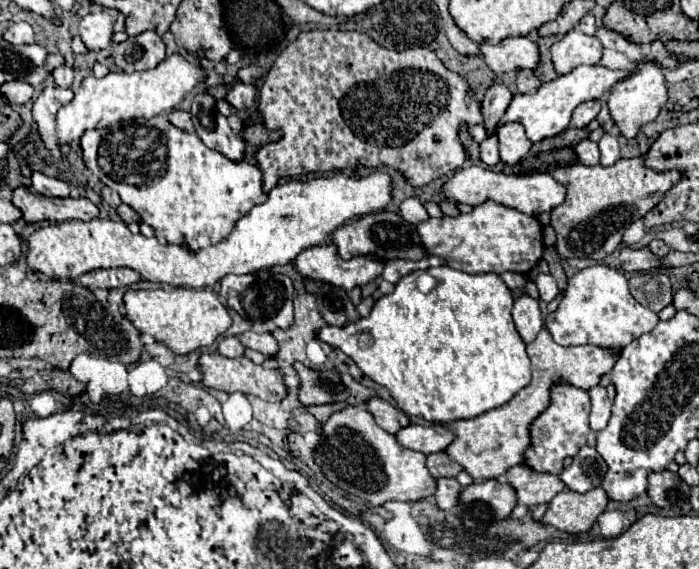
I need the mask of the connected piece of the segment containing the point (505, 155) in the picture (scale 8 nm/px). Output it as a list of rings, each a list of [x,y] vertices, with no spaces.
[[[506,123],[496,135],[500,141],[500,161],[506,165],[516,165],[522,157],[528,155],[532,147],[520,123]]]

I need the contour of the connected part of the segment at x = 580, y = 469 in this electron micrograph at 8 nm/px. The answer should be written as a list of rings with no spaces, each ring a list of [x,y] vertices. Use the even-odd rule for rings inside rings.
[[[582,447],[578,455],[572,459],[570,467],[566,467],[560,473],[560,479],[566,483],[568,489],[576,493],[586,493],[602,485],[606,471],[608,471],[608,465],[598,455],[598,451],[594,447]]]

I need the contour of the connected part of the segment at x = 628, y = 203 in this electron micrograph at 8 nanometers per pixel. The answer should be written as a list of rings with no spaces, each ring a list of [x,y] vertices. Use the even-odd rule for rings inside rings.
[[[644,157],[620,159],[610,167],[588,167],[574,163],[558,167],[552,175],[568,189],[566,201],[552,209],[552,227],[558,235],[556,249],[560,257],[588,257],[596,261],[614,253],[622,243],[624,229],[628,229],[632,221],[642,219],[648,211],[652,211],[664,199],[664,193],[682,177],[680,171],[656,173],[654,169],[648,169],[644,165]]]

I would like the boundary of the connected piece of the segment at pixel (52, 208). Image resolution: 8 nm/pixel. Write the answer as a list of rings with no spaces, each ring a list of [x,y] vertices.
[[[20,185],[12,193],[12,203],[24,213],[24,221],[28,223],[60,223],[68,219],[82,219],[92,221],[100,217],[98,207],[90,199],[72,199],[72,197],[44,197],[32,193],[28,187]]]

